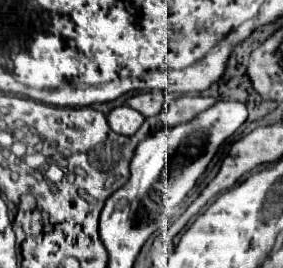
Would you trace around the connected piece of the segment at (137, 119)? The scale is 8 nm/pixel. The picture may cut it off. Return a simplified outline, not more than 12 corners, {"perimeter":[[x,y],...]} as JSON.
{"perimeter":[[117,106],[107,120],[113,132],[131,136],[145,116],[133,108]]}

